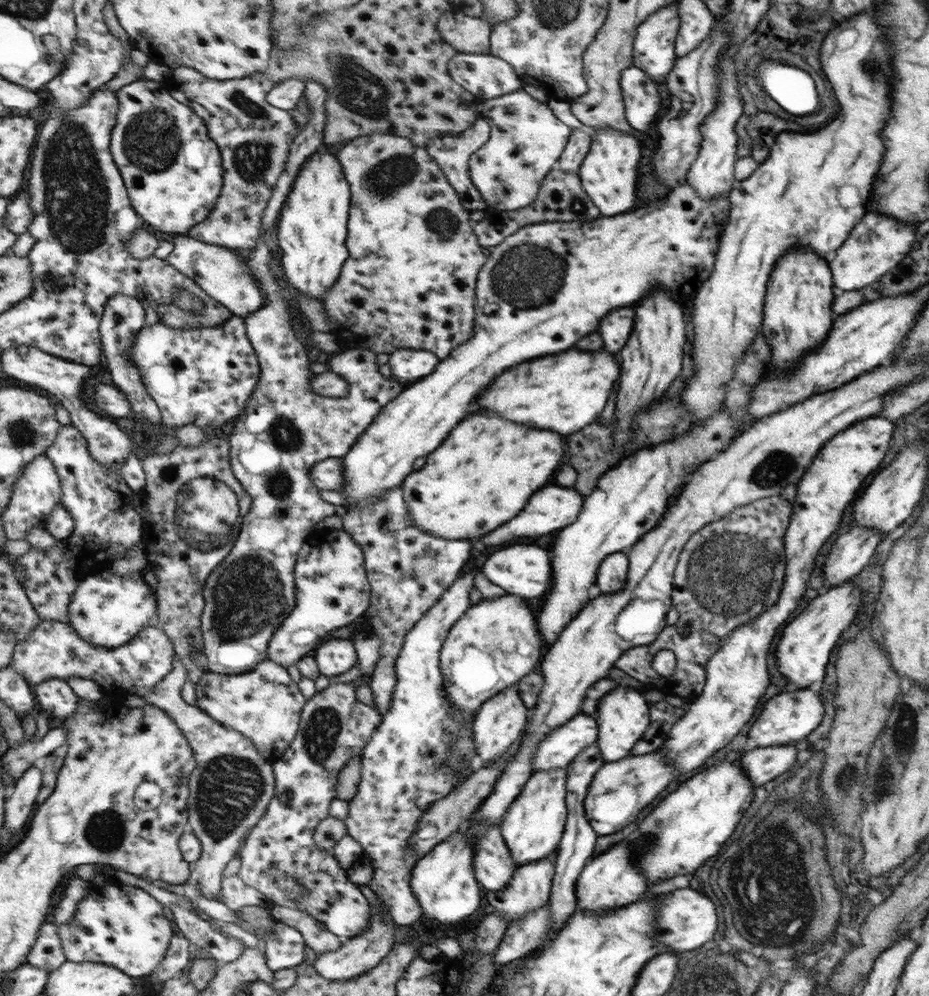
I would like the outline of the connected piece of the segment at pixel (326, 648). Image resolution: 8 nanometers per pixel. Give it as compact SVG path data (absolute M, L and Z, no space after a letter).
M328 638L315 654L321 671L329 678L350 672L358 659L355 642L350 638Z

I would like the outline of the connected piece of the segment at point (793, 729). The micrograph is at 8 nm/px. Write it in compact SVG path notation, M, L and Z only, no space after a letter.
M818 686L794 690L786 688L764 703L760 715L749 728L747 738L754 740L754 744L760 748L793 744L808 738L820 726L824 715L824 700L821 699Z

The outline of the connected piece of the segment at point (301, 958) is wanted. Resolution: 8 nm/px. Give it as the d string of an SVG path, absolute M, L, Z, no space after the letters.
M276 922L276 931L265 942L268 966L278 972L297 968L310 960L306 948L310 947L300 930L282 922Z

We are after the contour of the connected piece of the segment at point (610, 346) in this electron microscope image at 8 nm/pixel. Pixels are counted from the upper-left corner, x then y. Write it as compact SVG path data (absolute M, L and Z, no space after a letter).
M620 308L610 312L610 316L606 316L606 320L602 320L598 328L604 342L604 350L620 352L632 332L632 324L634 324L632 308Z

